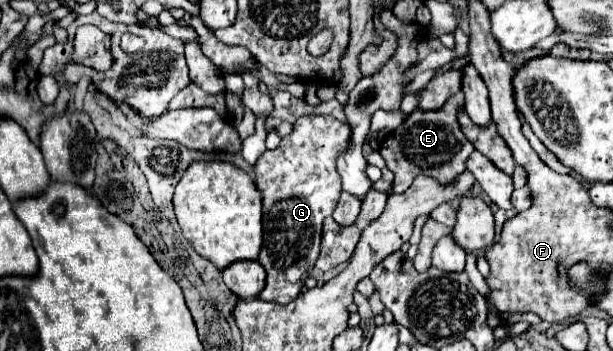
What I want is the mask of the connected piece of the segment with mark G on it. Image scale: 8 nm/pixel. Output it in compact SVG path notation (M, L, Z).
M304 115L276 149L266 151L256 161L254 175L264 195L264 243L258 261L266 269L266 285L258 299L290 303L298 297L320 253L322 221L332 215L340 199L342 185L336 173L336 157L348 139L346 123L324 115Z

